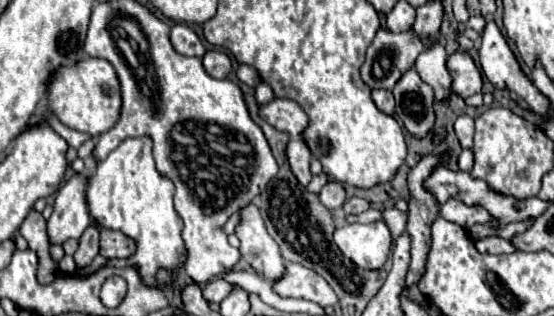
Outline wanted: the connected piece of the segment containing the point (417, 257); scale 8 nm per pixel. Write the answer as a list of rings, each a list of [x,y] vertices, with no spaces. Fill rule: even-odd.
[[[428,155],[418,161],[418,165],[408,175],[410,203],[408,203],[408,233],[412,237],[412,261],[406,275],[406,285],[418,283],[424,273],[424,263],[430,251],[430,225],[438,217],[438,205],[434,197],[422,187],[422,181],[432,173],[432,169],[444,163],[448,157]]]

